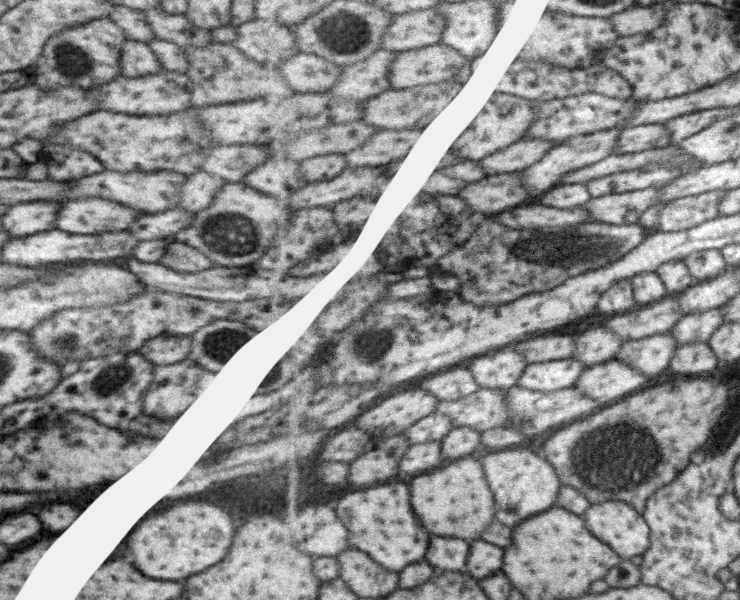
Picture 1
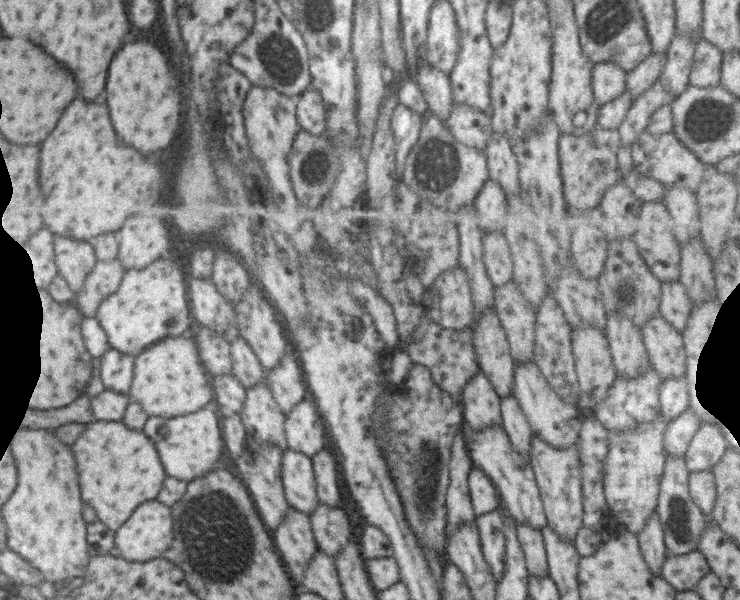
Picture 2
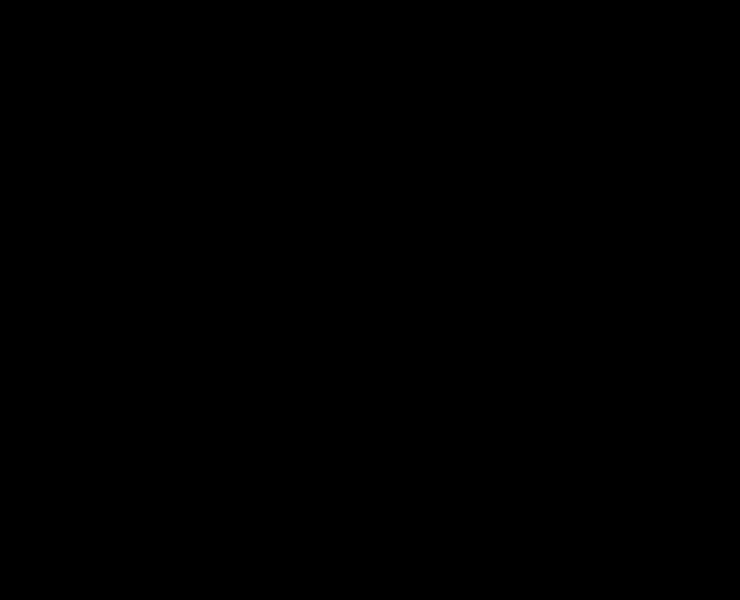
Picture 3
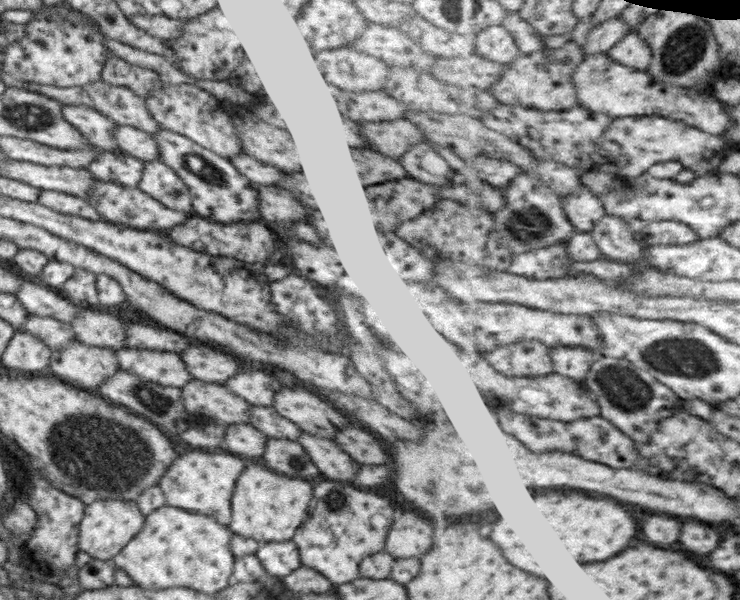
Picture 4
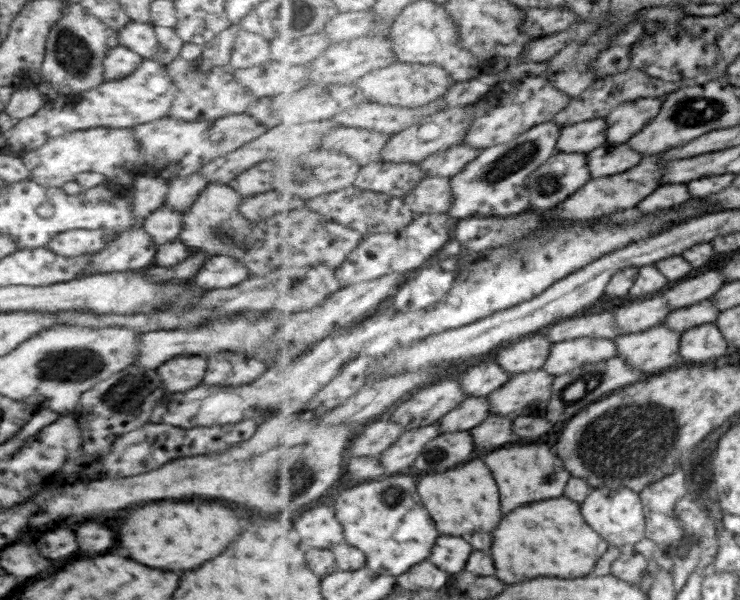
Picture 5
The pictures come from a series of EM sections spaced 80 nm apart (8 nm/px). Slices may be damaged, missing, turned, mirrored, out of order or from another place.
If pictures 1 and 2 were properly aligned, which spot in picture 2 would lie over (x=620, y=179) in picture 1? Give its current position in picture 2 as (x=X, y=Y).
(x=494, y=541)

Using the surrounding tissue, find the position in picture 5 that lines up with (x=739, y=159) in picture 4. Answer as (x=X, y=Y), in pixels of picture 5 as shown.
(x=17, y=168)

